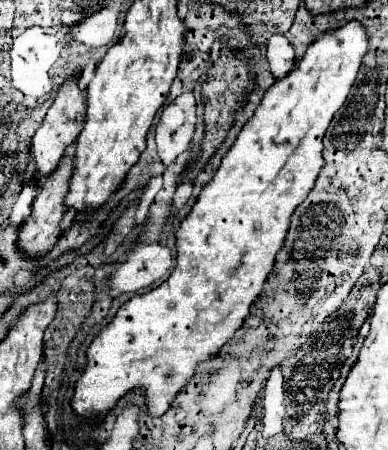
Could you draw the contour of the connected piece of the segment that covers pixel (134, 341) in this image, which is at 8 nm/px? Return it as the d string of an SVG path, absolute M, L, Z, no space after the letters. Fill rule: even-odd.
M359 20L321 32L309 44L301 62L297 62L287 76L277 80L265 92L253 118L243 126L235 144L223 156L213 180L201 190L189 216L181 222L181 228L177 230L177 266L171 276L161 286L127 300L117 310L111 324L105 326L91 342L85 372L77 380L75 394L71 398L71 406L79 416L105 416L123 394L135 388L145 390L149 414L165 414L175 394L195 374L197 362L215 356L219 348L235 336L273 268L273 260L283 246L291 214L307 198L315 184L323 166L321 140L333 114L343 106L367 48L367 28Z

